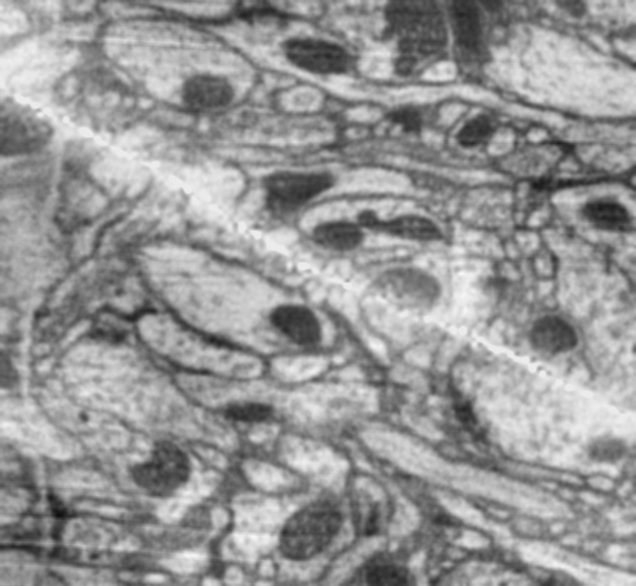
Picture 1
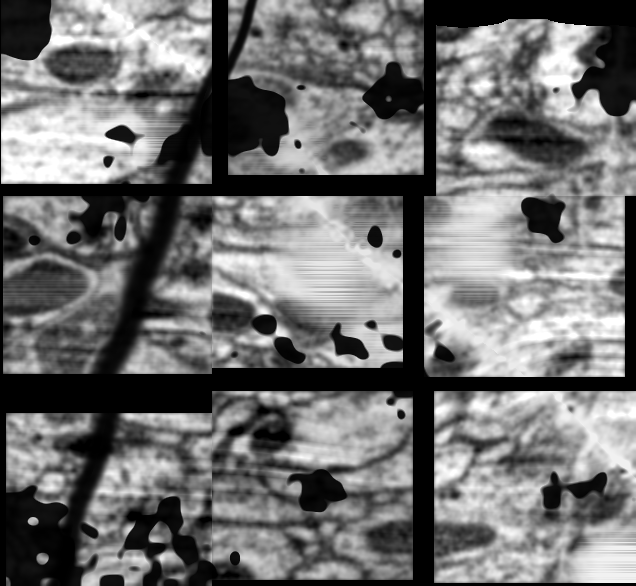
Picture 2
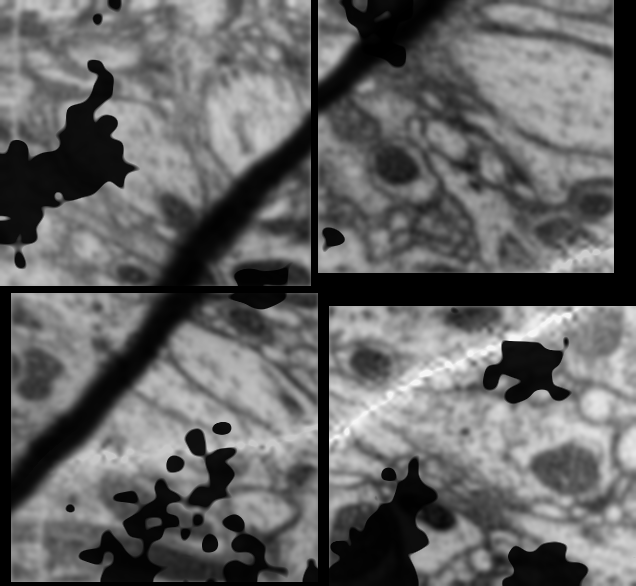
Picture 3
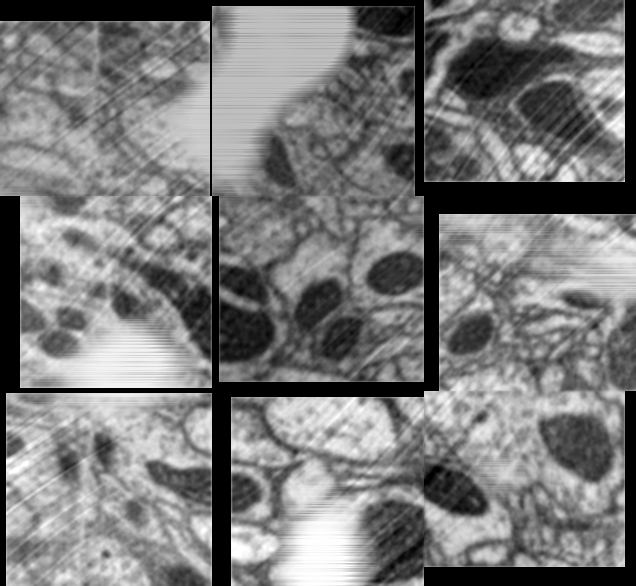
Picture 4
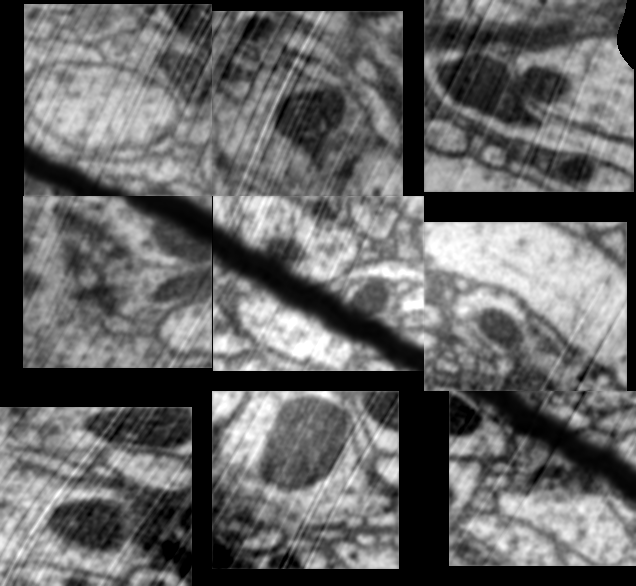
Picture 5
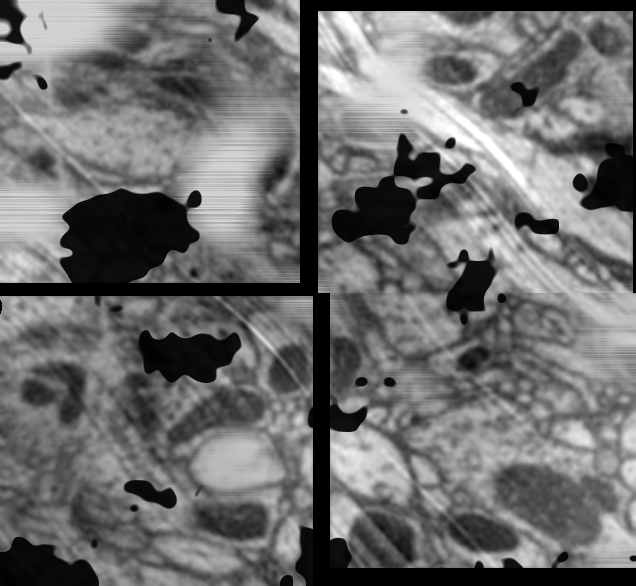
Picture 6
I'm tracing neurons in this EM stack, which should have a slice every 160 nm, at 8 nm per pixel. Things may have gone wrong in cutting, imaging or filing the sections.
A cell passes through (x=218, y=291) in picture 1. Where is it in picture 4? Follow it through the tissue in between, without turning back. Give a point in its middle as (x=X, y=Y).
(x=334, y=420)

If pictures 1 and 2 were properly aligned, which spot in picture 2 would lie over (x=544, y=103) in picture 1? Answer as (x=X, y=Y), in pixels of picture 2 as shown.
(x=114, y=176)

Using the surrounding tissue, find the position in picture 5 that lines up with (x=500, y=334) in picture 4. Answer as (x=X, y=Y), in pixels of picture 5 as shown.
(x=401, y=298)

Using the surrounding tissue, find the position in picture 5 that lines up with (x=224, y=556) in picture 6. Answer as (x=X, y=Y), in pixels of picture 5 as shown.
(x=144, y=462)

